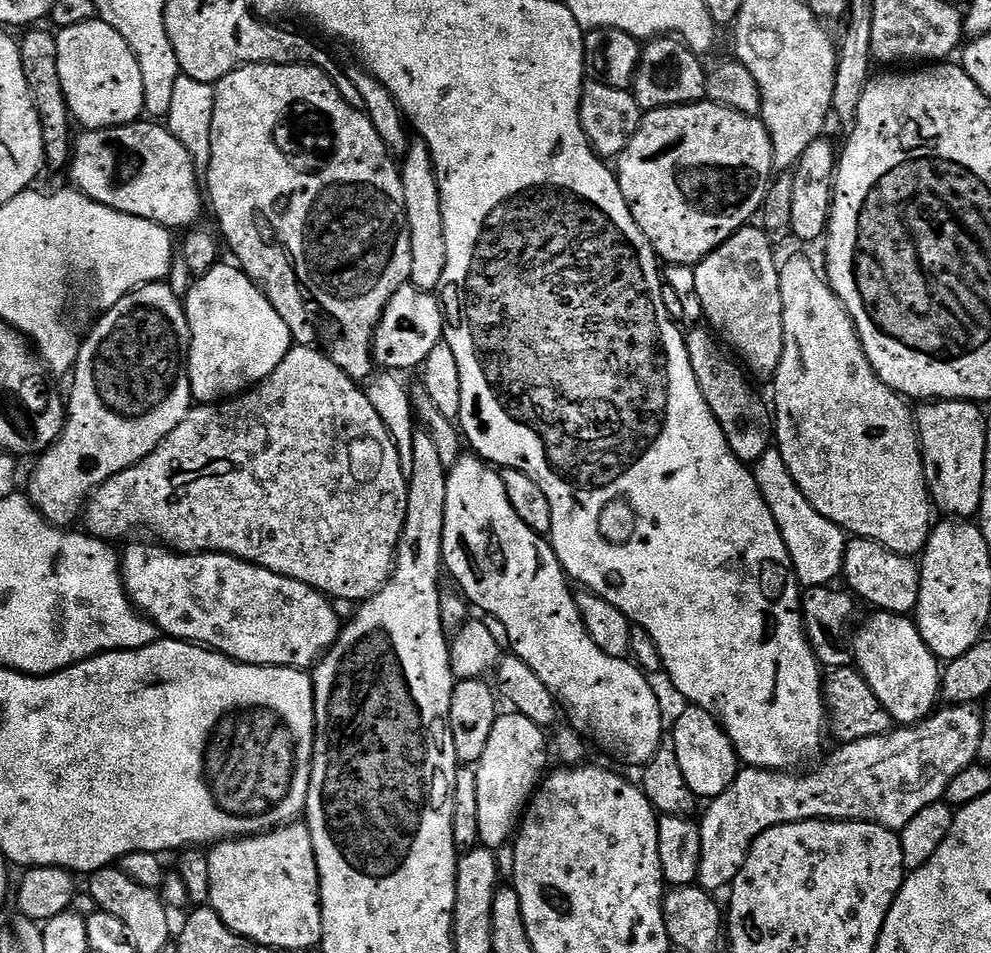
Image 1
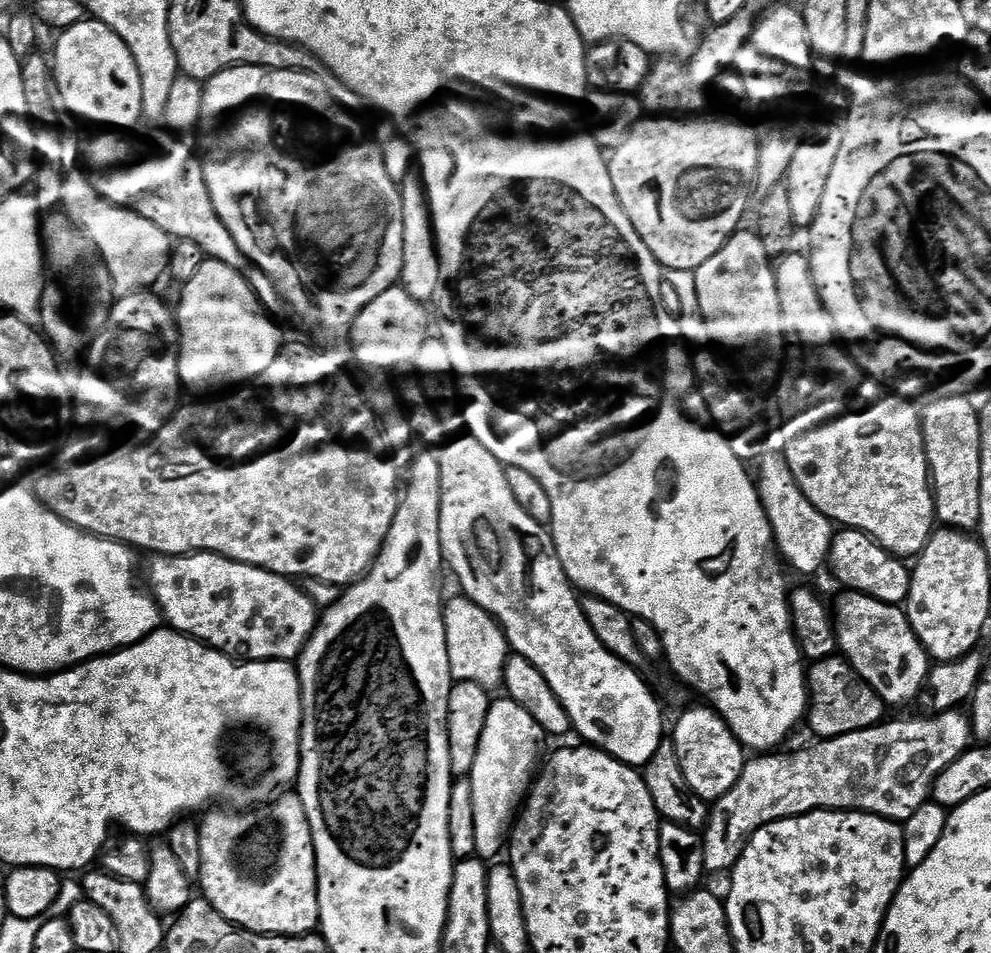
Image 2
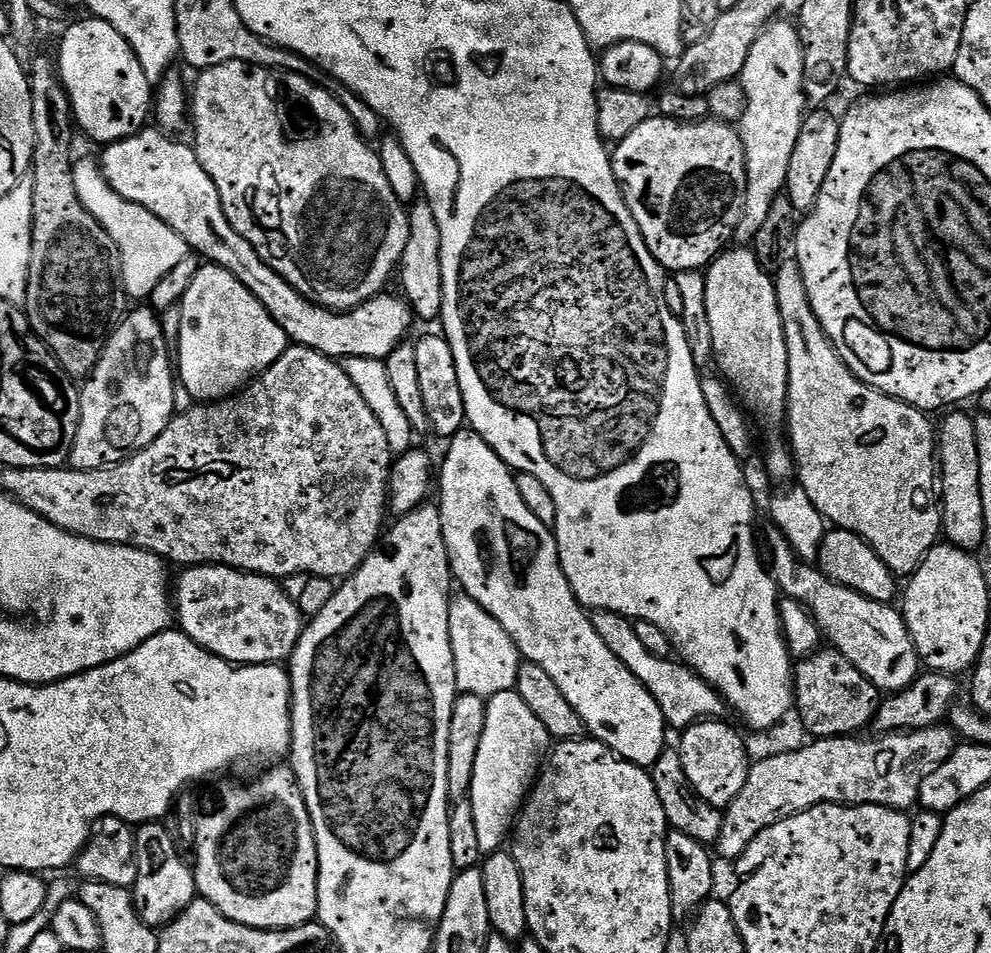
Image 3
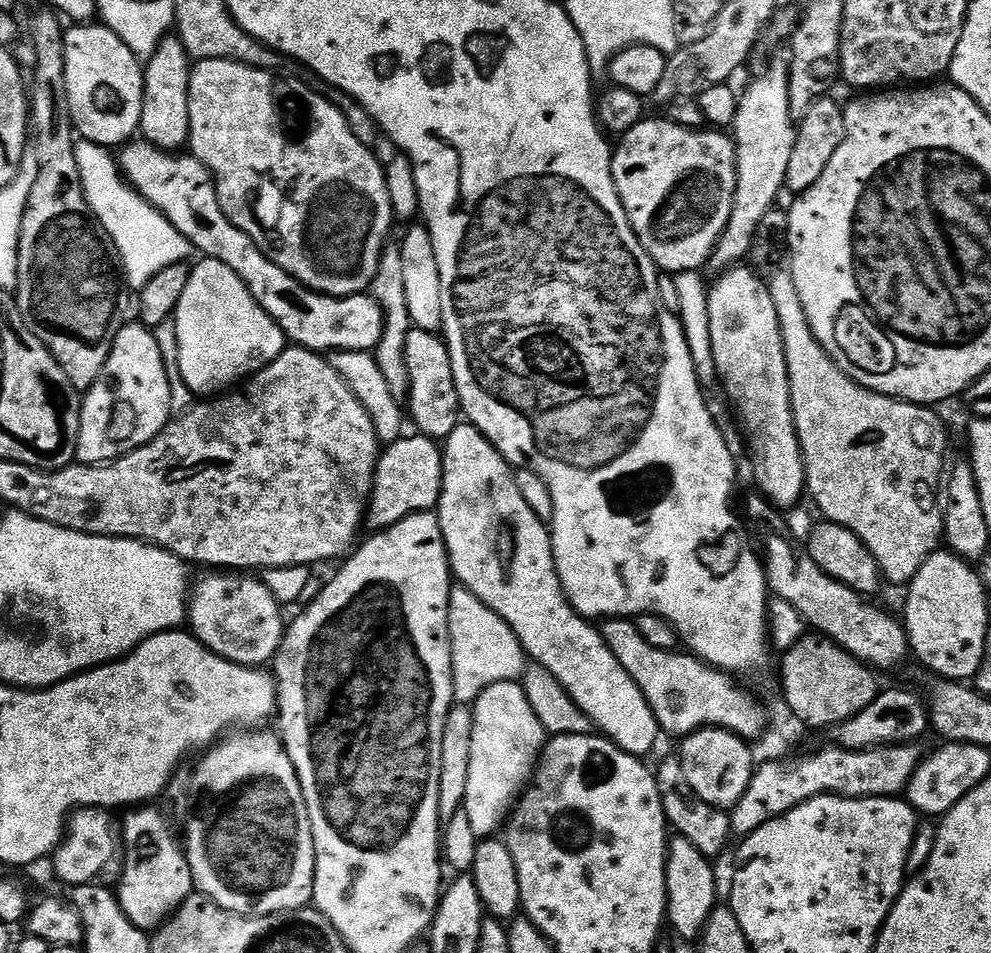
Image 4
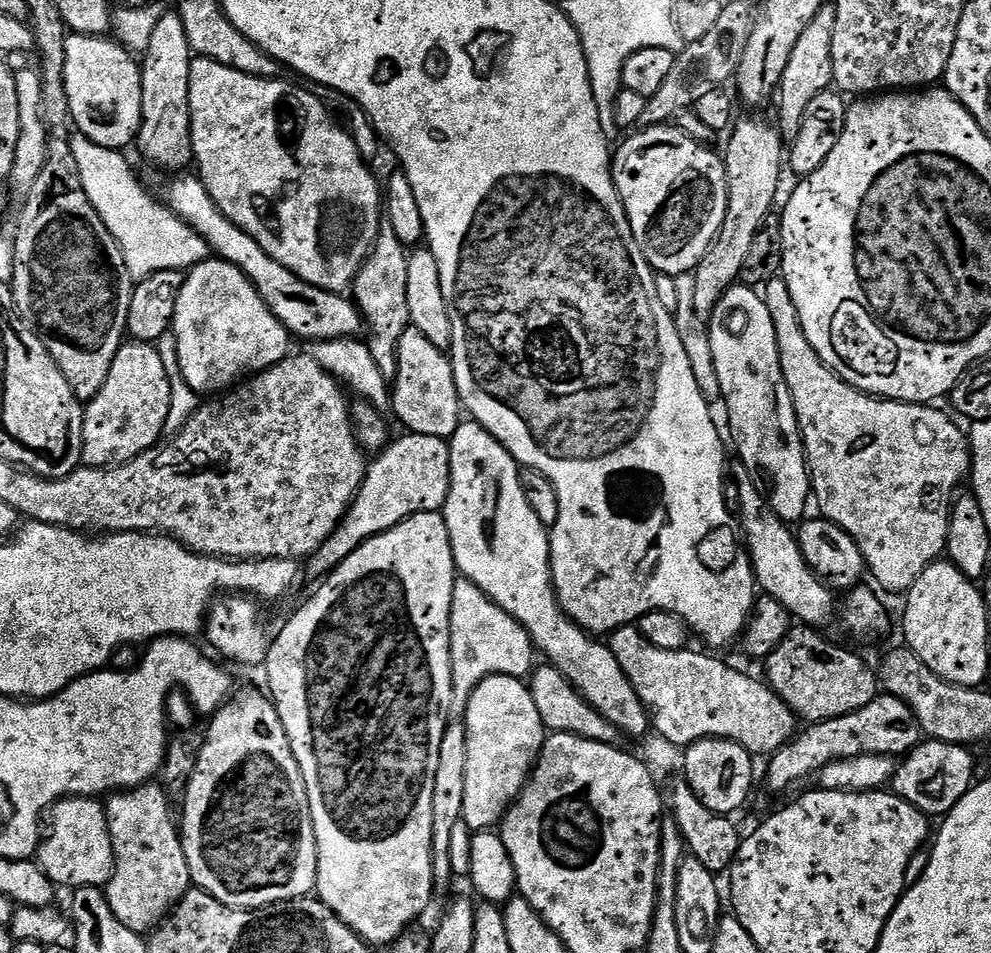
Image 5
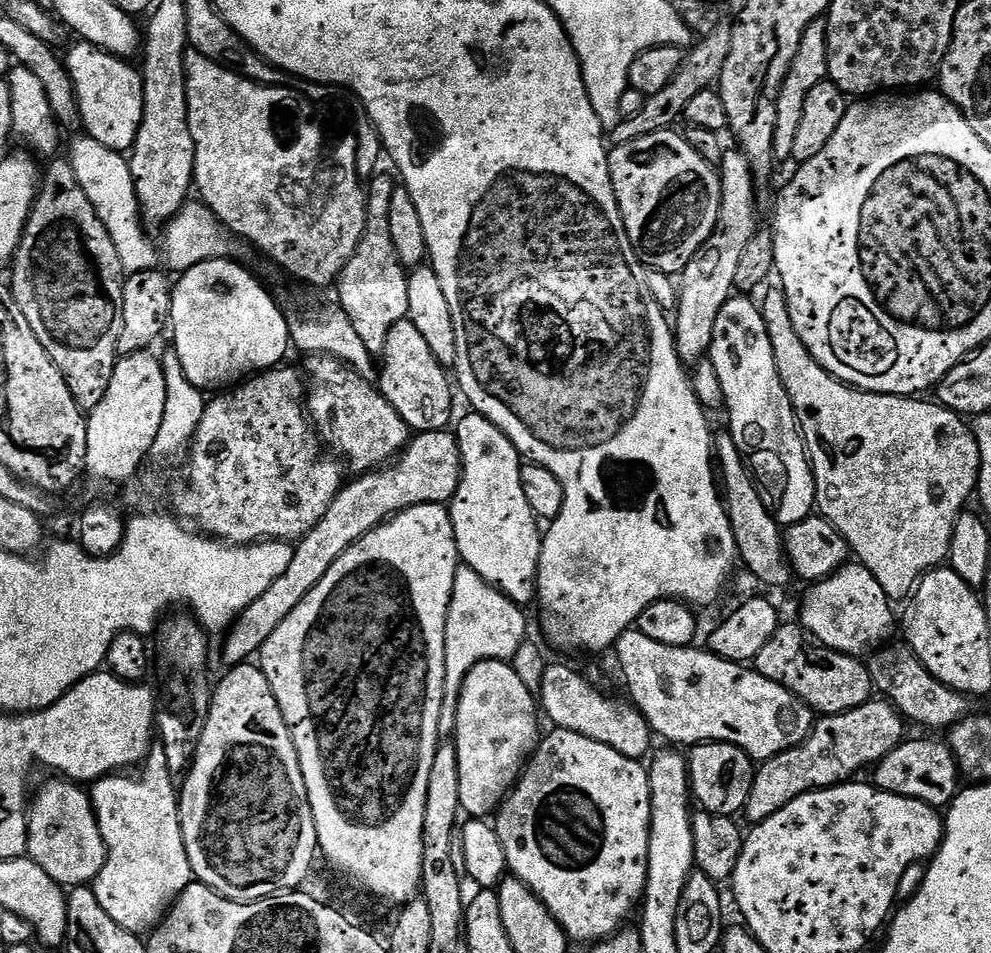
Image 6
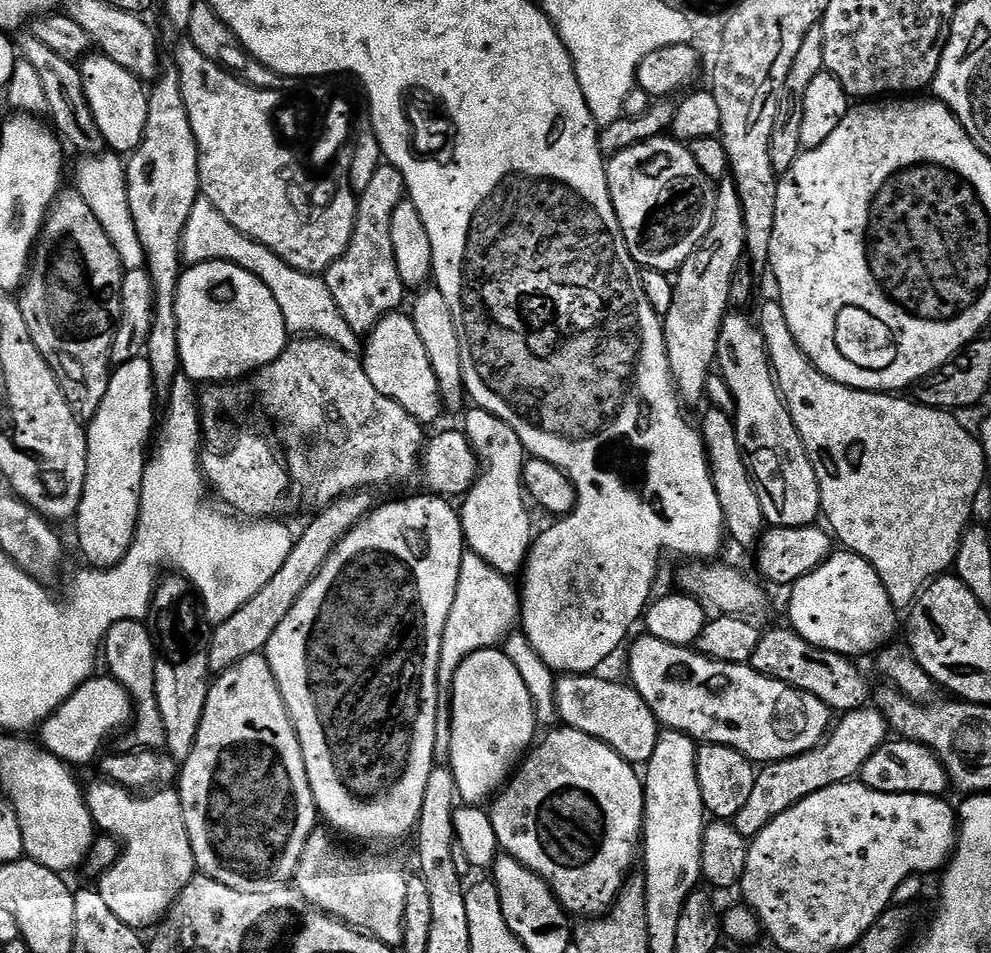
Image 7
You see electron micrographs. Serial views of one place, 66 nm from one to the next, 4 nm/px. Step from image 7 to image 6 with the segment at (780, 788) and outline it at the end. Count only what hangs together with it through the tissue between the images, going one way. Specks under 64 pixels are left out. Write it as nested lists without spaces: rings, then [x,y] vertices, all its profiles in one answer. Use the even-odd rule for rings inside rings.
[[[884,698],[867,700],[862,706],[858,706],[854,710],[846,710],[842,714],[821,715],[813,723],[812,733],[801,744],[763,761],[755,769],[746,816],[752,819],[753,825],[758,825],[766,818],[778,814],[778,810],[782,810],[790,802],[794,802],[794,798],[798,798],[802,794],[822,788],[833,788],[835,784],[851,781],[855,777],[852,776],[855,772],[860,772],[863,768],[871,769],[882,758],[886,758],[886,754],[890,754],[890,750],[894,750],[899,744],[904,743],[906,739],[904,725],[906,725],[906,720],[900,710],[896,708],[895,704]]]

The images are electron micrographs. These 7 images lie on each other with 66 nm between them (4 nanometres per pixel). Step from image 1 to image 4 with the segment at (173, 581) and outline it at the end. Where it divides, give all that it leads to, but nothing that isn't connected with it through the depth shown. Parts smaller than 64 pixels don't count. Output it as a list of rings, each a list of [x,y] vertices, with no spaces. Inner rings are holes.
[[[208,574],[205,580],[195,581],[190,592],[190,603],[186,613],[191,635],[195,636],[209,652],[222,657],[232,664],[243,664],[246,668],[264,666],[264,663],[275,661],[276,651],[284,641],[286,619],[282,613],[282,605],[276,601],[274,594],[264,585],[263,579],[252,574]]]

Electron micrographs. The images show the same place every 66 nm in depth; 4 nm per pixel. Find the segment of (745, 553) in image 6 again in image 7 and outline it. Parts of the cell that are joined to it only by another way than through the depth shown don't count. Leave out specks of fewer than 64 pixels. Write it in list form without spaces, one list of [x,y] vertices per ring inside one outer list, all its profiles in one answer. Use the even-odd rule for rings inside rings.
[[[711,406],[705,407],[704,417],[698,420],[698,431],[704,440],[704,451],[708,457],[708,466],[712,473],[714,490],[724,515],[724,527],[727,535],[732,536],[740,544],[748,544],[764,535],[766,521],[762,514],[760,499],[748,467],[744,452],[738,446],[736,426],[729,413]]]

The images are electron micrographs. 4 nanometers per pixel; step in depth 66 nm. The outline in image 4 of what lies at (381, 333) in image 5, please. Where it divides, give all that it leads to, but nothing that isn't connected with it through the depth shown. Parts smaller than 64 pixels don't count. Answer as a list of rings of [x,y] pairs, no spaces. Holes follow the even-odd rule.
[[[399,247],[385,248],[378,266],[378,274],[374,274],[370,295],[384,315],[382,338],[374,349],[378,370],[382,370],[390,386],[390,395],[394,397],[394,402],[404,406],[408,403],[410,390],[410,372],[406,370],[406,338],[412,333],[414,325],[410,318],[410,310],[406,310],[406,285],[404,275],[402,275],[402,254]]]

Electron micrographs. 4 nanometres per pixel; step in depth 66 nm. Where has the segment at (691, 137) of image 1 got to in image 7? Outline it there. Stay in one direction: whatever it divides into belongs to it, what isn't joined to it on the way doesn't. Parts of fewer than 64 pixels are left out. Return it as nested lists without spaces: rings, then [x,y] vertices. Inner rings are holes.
[[[668,134],[655,136],[653,140],[630,146],[630,150],[622,150],[607,161],[606,167],[608,194],[633,265],[641,269],[653,268],[654,271],[665,274],[675,273],[700,245],[706,230],[710,230],[712,221],[713,201],[710,199],[710,188],[708,192],[710,180],[694,162],[691,147]]]

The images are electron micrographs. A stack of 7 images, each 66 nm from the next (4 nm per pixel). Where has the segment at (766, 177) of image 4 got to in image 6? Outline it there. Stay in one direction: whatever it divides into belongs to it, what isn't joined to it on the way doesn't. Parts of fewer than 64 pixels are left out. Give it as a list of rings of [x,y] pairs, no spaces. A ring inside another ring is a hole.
[[[739,150],[725,151],[722,162],[718,165],[720,174],[720,209],[718,210],[718,222],[706,238],[706,242],[696,251],[694,258],[685,266],[678,276],[678,295],[676,298],[676,311],[674,313],[674,335],[676,349],[680,359],[685,365],[695,366],[709,355],[714,334],[714,322],[718,322],[718,310],[726,301],[732,299],[738,274],[738,261],[749,251],[748,243],[756,232],[756,195],[758,189],[754,183],[752,167],[743,152]]]

